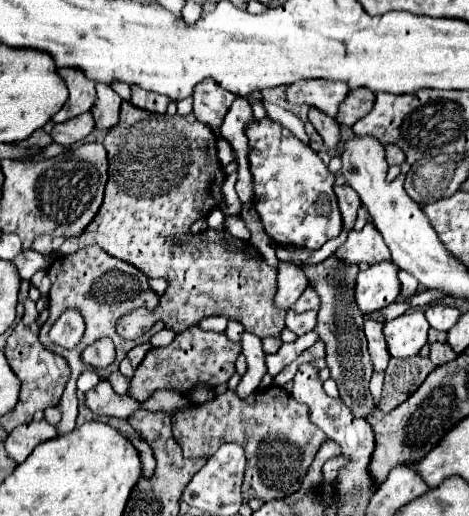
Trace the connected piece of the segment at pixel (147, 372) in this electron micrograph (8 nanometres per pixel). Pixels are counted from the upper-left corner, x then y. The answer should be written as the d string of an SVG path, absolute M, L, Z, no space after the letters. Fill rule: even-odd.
M189 327L183 333L175 335L171 345L151 349L145 355L131 379L131 387L127 393L137 401L145 401L155 389L177 389L185 393L199 383L209 383L211 387L217 387L221 383L227 383L235 375L235 359L239 353L241 345L231 343L225 333L211 333L199 327Z

